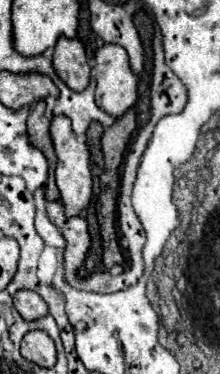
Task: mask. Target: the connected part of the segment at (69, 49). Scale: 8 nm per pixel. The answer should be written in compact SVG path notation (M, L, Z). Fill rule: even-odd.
M60 37L54 49L54 69L72 91L84 91L90 81L90 65L78 39Z

